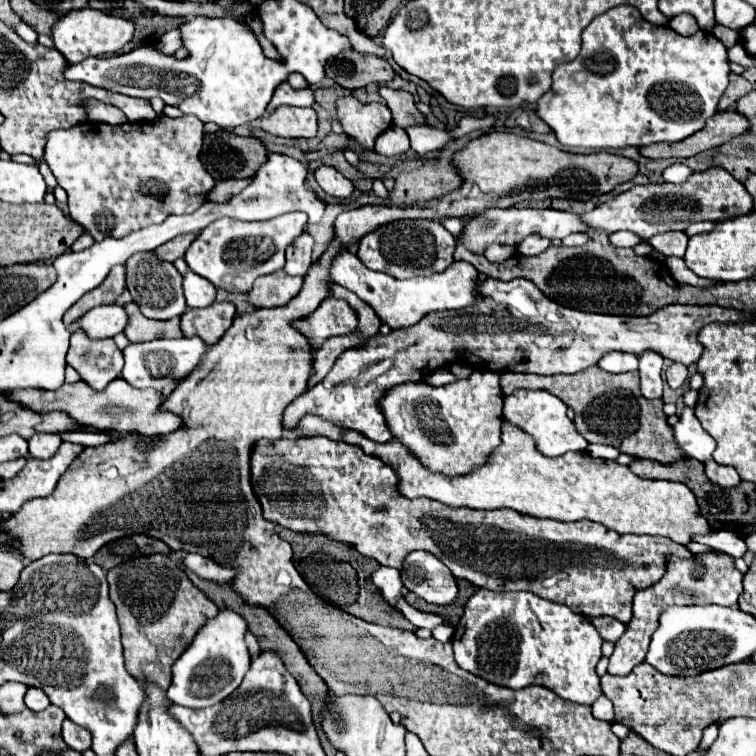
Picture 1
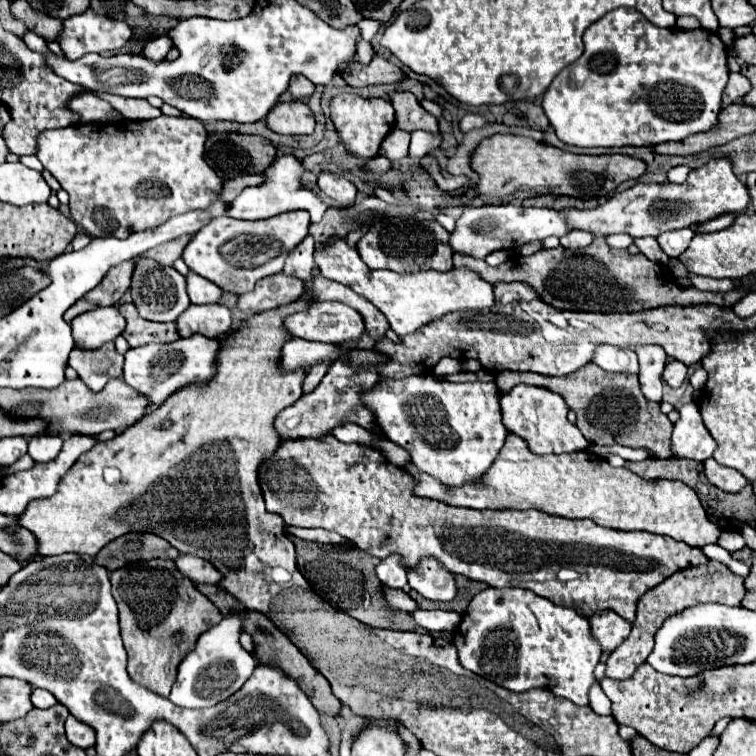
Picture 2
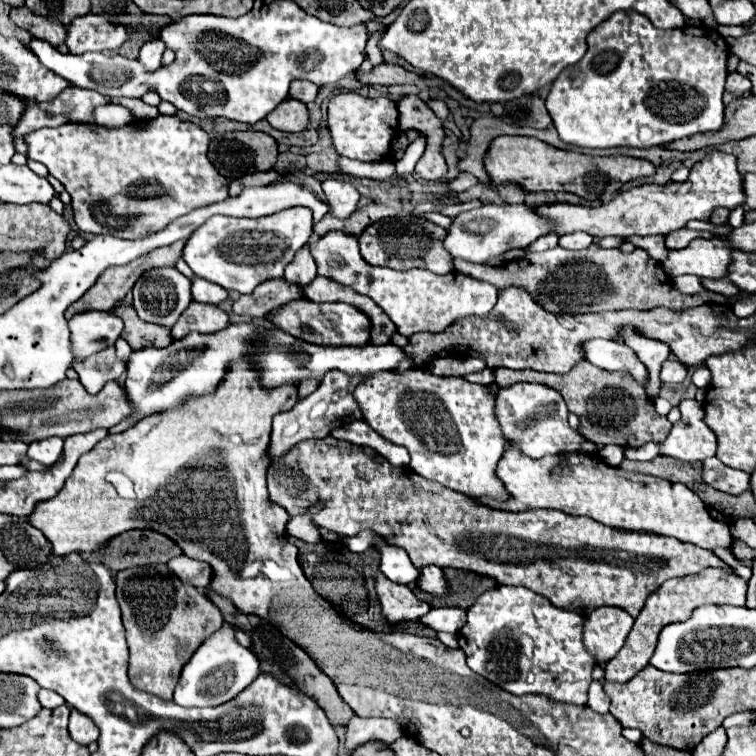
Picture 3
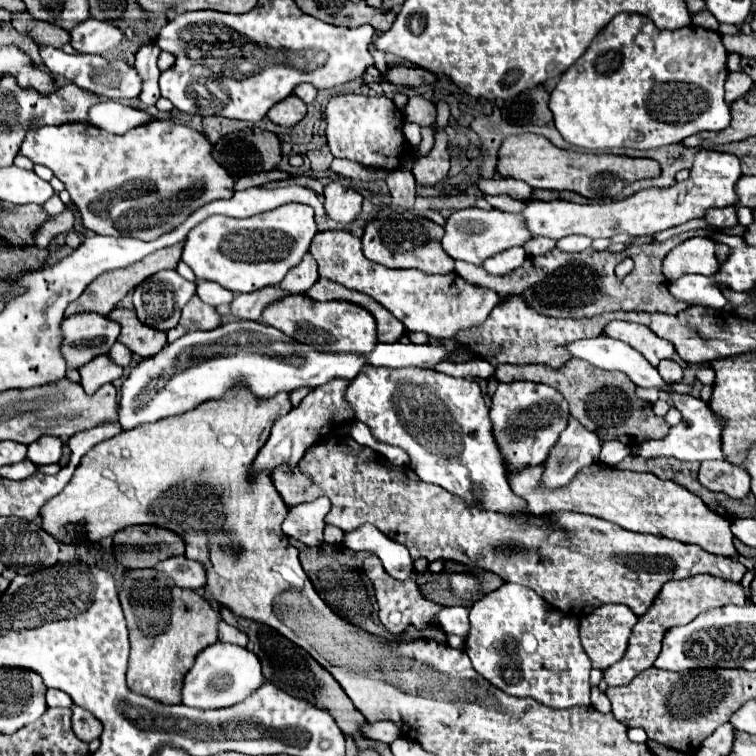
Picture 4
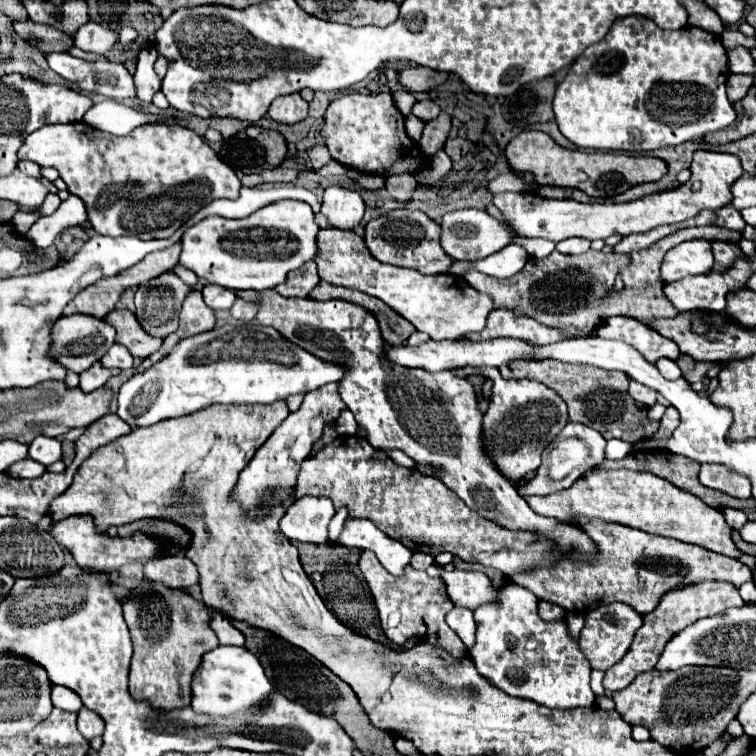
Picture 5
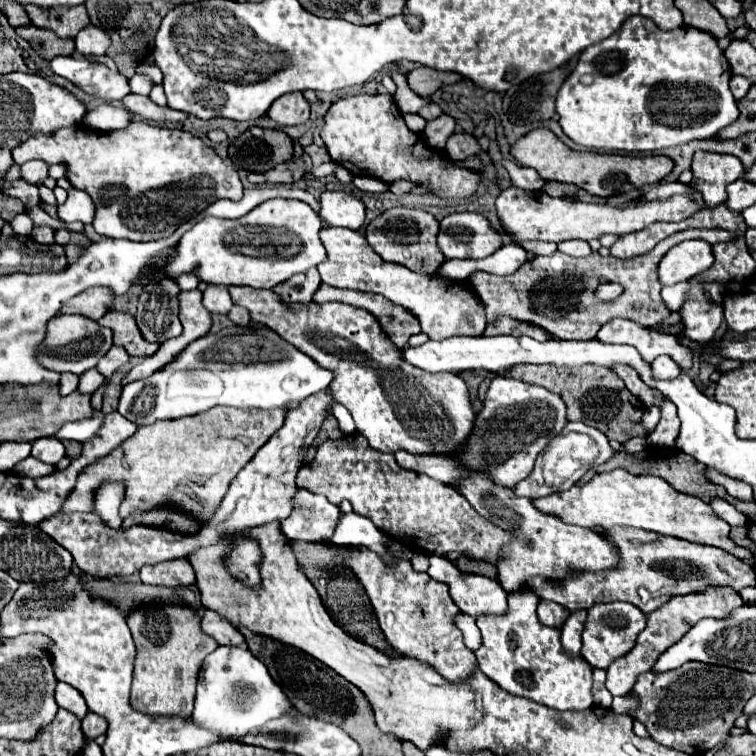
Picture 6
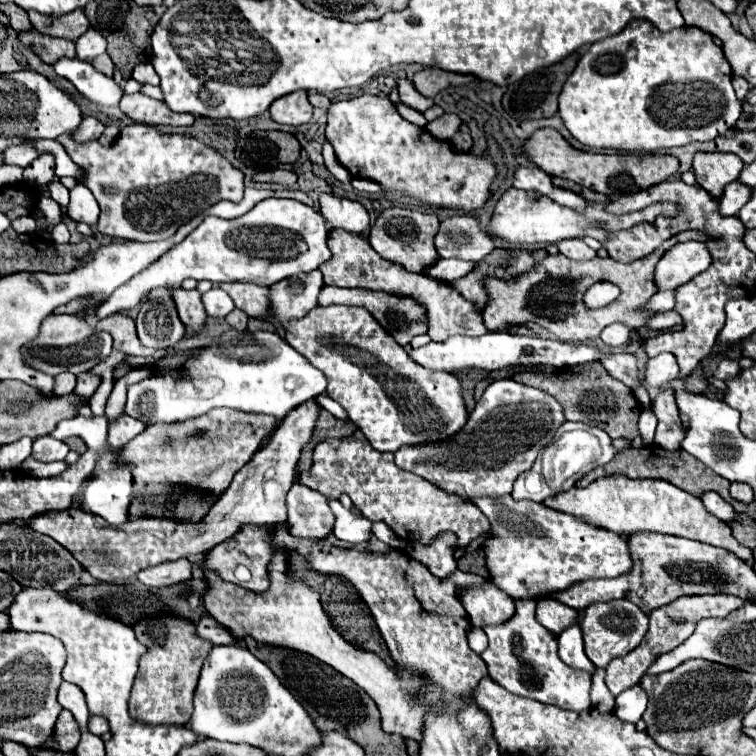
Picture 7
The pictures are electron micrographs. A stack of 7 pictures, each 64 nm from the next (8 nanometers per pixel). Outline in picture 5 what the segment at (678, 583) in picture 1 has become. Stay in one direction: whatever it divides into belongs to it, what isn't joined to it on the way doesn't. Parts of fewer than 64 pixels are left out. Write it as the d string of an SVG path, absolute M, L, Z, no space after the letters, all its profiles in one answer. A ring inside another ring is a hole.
M704 580L704 582L696 582L696 584L688 584L682 588L672 588L668 594L664 594L664 598L660 598L660 604L656 606L656 610L652 610L650 614L646 614L642 620L644 624L640 626L640 630L636 630L634 642L628 650L628 654L614 664L606 676L604 676L604 688L610 692L622 690L628 684L632 684L632 680L646 670L652 670L666 646L666 642L680 632L682 628L690 626L692 622L704 618L704 616L714 616L714 614L722 614L726 608L730 606L744 606L744 600L738 594L738 588L732 586L730 582L714 582L714 580Z

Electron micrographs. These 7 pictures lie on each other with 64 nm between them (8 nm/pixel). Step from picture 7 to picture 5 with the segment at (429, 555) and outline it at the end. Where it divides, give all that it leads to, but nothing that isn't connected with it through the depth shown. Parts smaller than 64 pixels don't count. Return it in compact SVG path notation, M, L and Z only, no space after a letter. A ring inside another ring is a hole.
M430 566L428 576L438 576L448 588L448 596L454 606L476 610L486 602L494 602L498 590L492 586L490 579L482 572L462 572L462 570L444 570Z

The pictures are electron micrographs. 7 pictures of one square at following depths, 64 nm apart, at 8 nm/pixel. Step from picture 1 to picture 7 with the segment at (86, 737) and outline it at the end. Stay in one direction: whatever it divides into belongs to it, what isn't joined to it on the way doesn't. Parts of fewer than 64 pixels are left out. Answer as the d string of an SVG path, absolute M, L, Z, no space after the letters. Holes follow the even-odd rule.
M90 716L88 720L88 730L90 734L94 736L102 736L108 732L108 720L106 718L100 718L100 716Z

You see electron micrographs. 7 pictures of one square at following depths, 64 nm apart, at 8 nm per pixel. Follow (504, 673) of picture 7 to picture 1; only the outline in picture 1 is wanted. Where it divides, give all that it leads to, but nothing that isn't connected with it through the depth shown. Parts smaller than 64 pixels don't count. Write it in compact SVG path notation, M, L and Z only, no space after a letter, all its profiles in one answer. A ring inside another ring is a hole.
M480 588L464 606L464 614L452 636L454 656L460 668L506 688L540 684L560 698L592 704L600 690L596 664L602 656L602 638L584 616L564 604L538 598L532 592L490 592Z

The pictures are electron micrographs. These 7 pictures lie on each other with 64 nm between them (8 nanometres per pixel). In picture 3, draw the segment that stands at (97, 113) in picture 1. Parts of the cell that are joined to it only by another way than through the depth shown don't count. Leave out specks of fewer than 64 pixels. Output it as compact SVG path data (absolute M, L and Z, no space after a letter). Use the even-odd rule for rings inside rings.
M70 86L54 102L44 104L42 108L48 110L48 114L64 114L72 122L94 122L94 108L102 104L108 104L102 94Z

